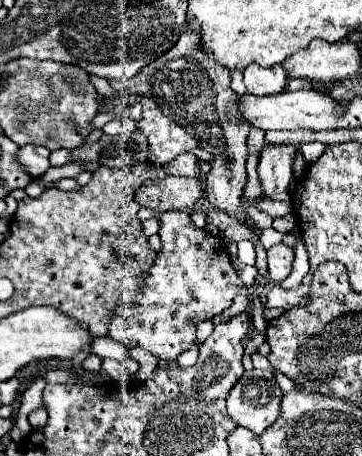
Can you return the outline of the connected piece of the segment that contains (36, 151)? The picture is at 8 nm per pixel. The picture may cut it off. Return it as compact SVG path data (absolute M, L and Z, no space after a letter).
M21 146L17 152L17 160L23 164L25 172L33 178L43 176L49 170L49 150L45 146Z

